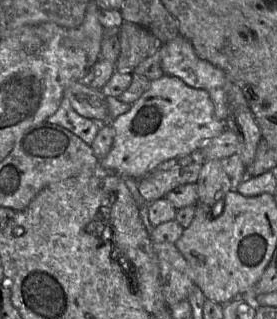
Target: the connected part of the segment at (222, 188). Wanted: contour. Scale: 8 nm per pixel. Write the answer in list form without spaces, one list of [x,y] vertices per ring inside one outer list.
[[[201,160],[202,167],[196,181],[198,200],[211,206],[221,200],[232,189],[228,175],[223,171],[219,160]]]

